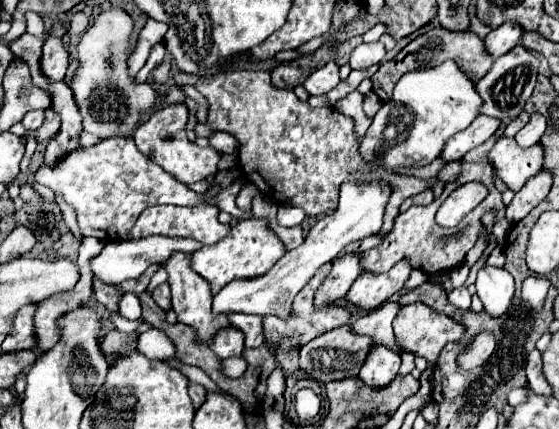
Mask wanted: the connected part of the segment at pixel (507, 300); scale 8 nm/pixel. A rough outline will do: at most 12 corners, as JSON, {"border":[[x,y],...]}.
{"border":[[479,269],[475,287],[485,311],[501,317],[515,293],[511,273]]}

